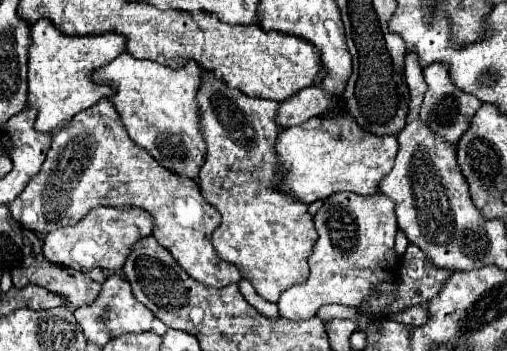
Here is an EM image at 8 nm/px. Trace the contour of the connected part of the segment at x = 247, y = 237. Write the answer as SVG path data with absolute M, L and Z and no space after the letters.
M210 71L202 73L204 83L198 93L200 103L200 121L202 121L202 135L208 145L206 163L200 169L198 185L202 195L210 199L210 203L222 213L222 225L212 235L212 245L220 259L238 265L244 277L254 285L256 293L266 301L278 303L280 295L290 289L292 285L304 283L310 275L308 257L312 255L312 247L316 243L316 229L314 219L308 213L308 205L298 201L294 195L280 191L280 179L284 177L278 169L278 155L276 155L276 139L282 131L276 123L278 103L268 99L256 99L242 95L236 89L228 89L226 83L216 79Z

